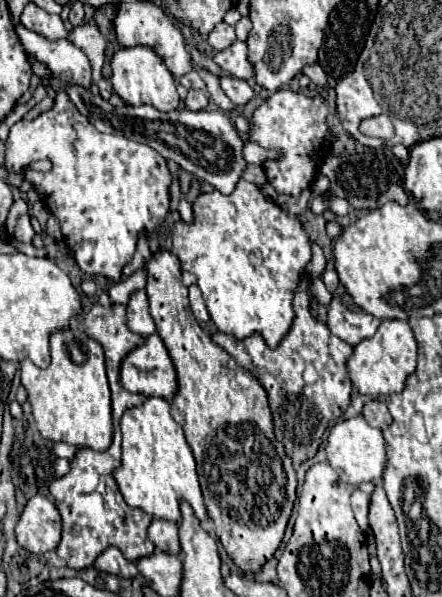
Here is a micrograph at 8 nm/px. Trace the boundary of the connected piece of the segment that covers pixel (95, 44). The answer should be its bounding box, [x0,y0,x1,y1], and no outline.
[67,23,113,99]

